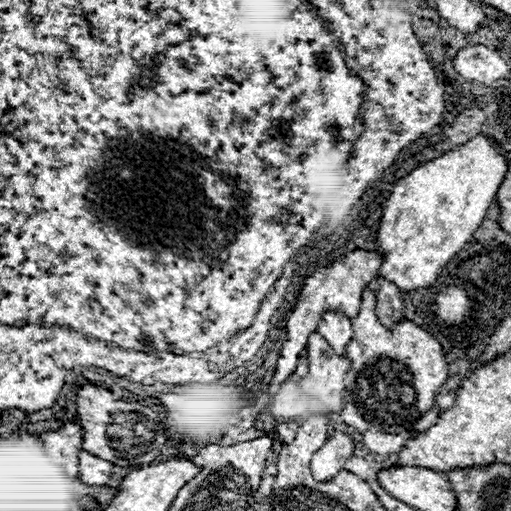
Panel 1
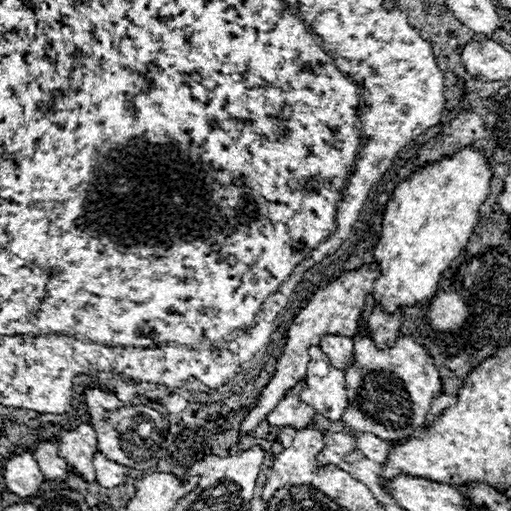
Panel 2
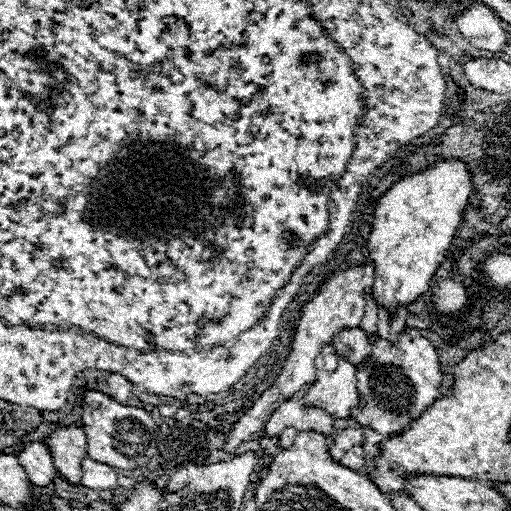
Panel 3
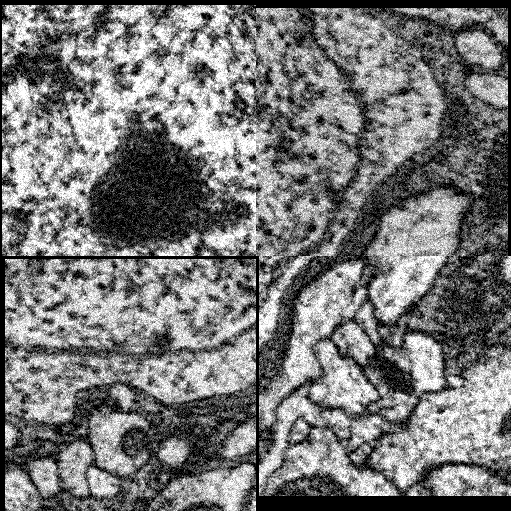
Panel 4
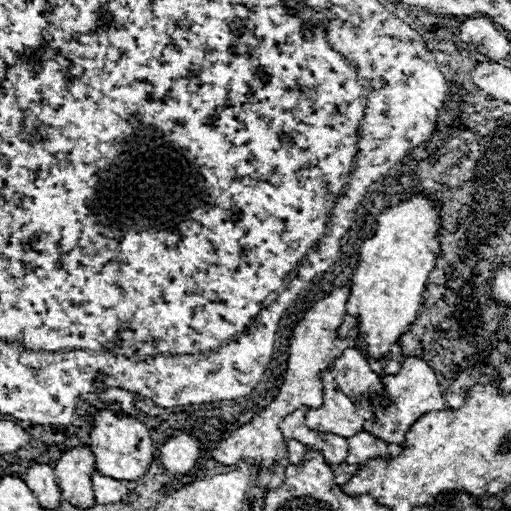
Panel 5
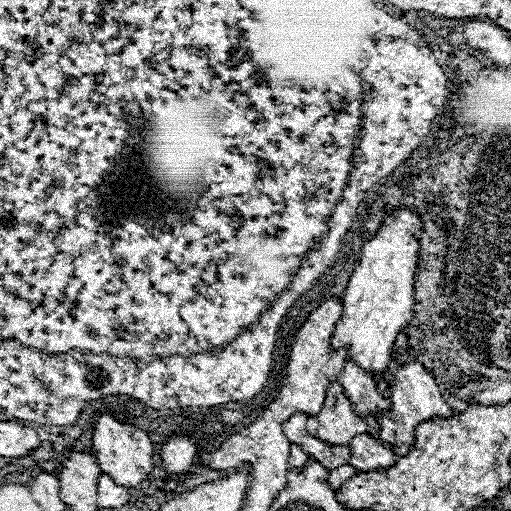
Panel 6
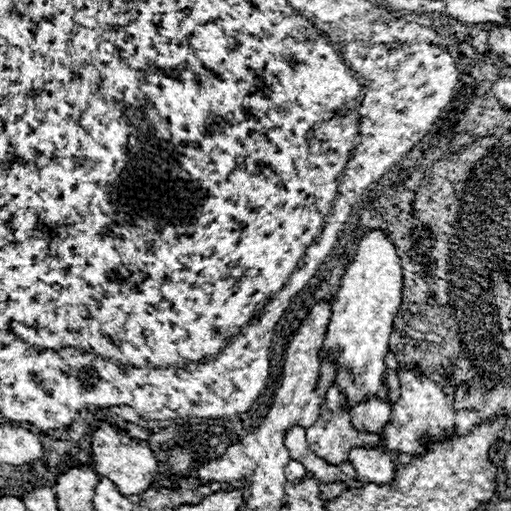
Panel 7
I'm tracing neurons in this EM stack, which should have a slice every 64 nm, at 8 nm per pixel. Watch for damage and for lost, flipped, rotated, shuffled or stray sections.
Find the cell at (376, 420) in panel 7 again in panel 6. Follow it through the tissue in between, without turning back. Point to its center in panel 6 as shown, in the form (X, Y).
(366, 400)

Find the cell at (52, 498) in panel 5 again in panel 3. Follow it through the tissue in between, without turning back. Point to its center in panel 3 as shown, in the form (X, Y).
(38, 464)

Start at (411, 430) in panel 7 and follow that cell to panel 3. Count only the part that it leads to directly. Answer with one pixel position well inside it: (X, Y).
(399, 382)

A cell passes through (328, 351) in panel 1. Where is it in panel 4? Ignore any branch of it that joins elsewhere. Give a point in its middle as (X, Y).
(343, 386)

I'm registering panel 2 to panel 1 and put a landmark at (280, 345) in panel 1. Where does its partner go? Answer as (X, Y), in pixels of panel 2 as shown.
(278, 349)

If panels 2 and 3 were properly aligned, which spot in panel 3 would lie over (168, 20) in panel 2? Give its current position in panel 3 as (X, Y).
(180, 26)

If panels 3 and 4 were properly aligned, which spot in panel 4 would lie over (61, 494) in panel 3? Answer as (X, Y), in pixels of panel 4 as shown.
(66, 499)

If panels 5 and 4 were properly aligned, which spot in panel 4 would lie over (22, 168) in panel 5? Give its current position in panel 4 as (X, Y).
(24, 184)

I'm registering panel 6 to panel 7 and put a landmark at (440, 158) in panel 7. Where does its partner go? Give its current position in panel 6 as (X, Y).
(446, 157)

